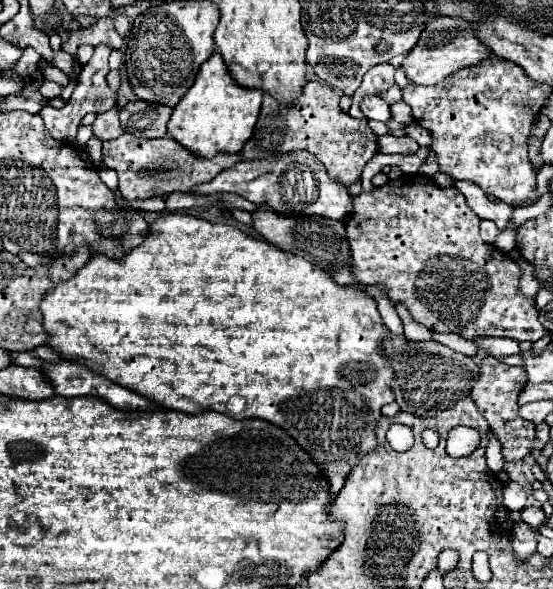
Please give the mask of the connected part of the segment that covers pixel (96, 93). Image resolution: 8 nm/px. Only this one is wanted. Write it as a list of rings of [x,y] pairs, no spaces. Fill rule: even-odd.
[[[99,44],[95,46],[95,52],[93,52],[93,58],[83,66],[81,70],[81,76],[75,84],[75,90],[73,90],[73,96],[67,100],[67,104],[63,108],[53,108],[49,104],[43,104],[43,108],[39,112],[45,128],[51,132],[53,138],[57,138],[59,142],[73,142],[75,136],[77,136],[77,126],[81,122],[85,114],[89,113],[103,113],[111,108],[117,106],[117,92],[109,88],[105,76],[109,72],[109,64],[107,64],[107,58],[109,58],[109,52],[111,48],[105,46],[105,44]]]

